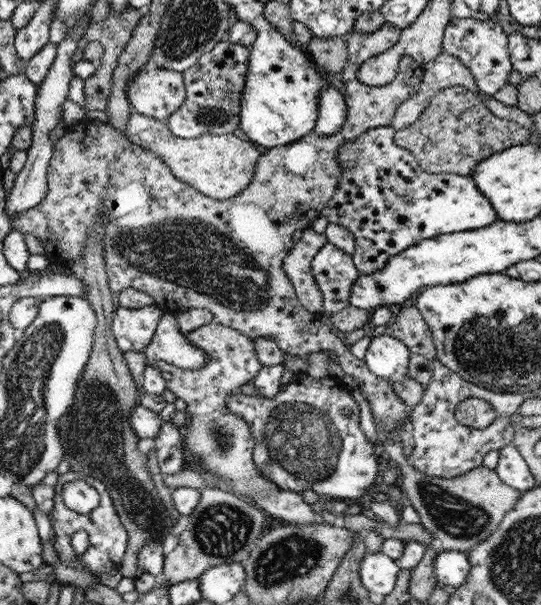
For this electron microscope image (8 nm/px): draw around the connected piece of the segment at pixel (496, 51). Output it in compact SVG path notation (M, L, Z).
M457 19L450 21L443 35L443 52L452 55L468 67L476 87L484 94L494 95L510 77L513 65L510 59L510 36L503 31L500 19L489 21Z

